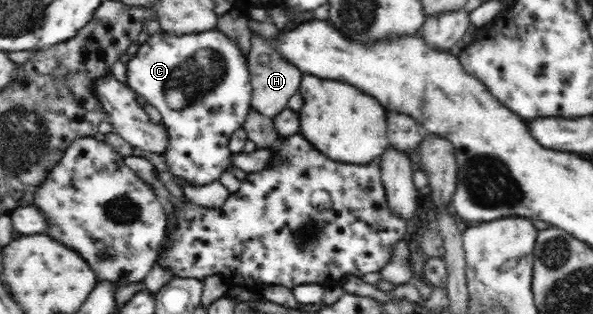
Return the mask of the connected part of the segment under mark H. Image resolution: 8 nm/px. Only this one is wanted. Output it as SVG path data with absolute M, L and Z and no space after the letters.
M256 32L252 34L252 48L248 50L246 59L252 85L251 108L273 120L288 106L290 98L299 91L302 72L296 66L292 66L286 58L278 58L278 52L270 50L266 42L258 42Z

